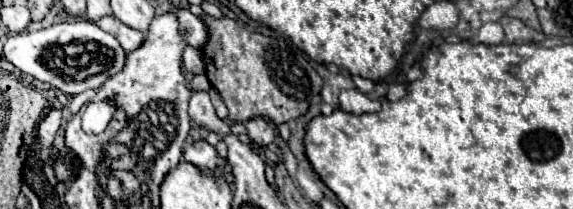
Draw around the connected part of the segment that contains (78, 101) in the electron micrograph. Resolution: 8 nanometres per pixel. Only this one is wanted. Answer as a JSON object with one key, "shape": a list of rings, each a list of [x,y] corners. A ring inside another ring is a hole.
{"shape":[[[90,88],[90,90],[86,90],[86,92],[82,92],[82,94],[76,94],[72,100],[70,100],[70,110],[72,110],[72,114],[76,114],[86,102],[90,102],[90,98],[96,94],[96,90],[94,88]]]}

